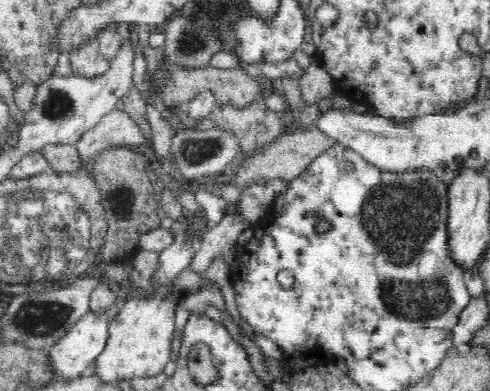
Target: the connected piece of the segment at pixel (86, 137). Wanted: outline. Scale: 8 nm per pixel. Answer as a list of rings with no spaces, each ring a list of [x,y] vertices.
[[[114,108],[82,135],[76,143],[76,148],[82,154],[84,169],[86,167],[89,169],[98,152],[110,147],[133,147],[134,145],[152,147],[152,142],[130,112],[126,109],[119,111]]]

